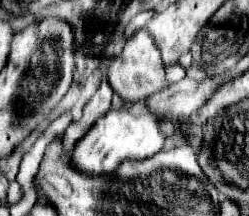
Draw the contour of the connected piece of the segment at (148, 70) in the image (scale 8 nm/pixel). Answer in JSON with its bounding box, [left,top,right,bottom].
[109,31,167,103]

